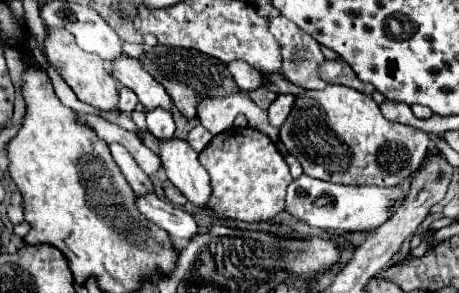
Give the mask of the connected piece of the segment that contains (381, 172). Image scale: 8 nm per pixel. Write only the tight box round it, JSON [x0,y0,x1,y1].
[280,85,430,187]

